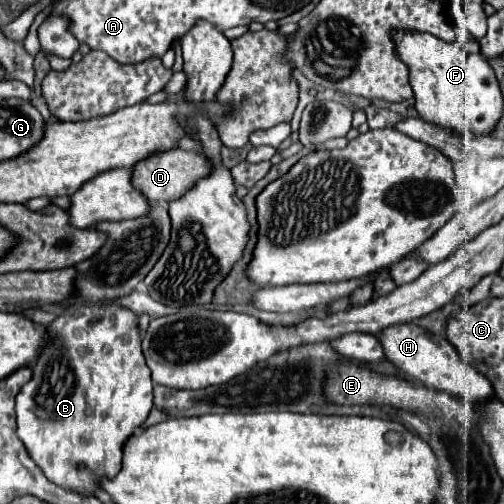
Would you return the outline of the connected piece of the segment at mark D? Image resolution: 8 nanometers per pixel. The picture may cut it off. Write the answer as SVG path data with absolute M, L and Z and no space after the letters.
M174 148L174 150L162 150L158 154L152 154L136 162L136 166L132 166L132 184L150 202L170 202L180 198L196 180L200 180L208 172L210 172L210 164L206 158L202 158L202 154Z

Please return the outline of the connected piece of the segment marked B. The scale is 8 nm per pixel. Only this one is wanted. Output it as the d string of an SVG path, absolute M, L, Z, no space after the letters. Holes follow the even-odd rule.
M72 304L72 306L66 306L64 312L60 316L56 316L54 322L50 322L46 326L46 342L42 344L40 348L40 354L36 356L34 364L32 364L32 378L30 382L26 382L18 396L16 396L16 416L18 416L18 436L20 440L24 442L24 446L28 448L30 456L34 458L34 462L38 462L38 466L42 466L44 474L48 476L48 480L52 480L54 484L60 484L62 488L70 488L70 490L76 490L76 492L94 492L98 488L98 480L102 476L116 476L120 472L120 460L122 460L122 446L124 442L134 434L134 430L138 426L144 424L144 420L148 418L150 414L150 408L152 408L152 380L150 380L150 370L144 362L144 354L142 354L142 348L140 348L140 342L142 342L142 332L136 324L136 314L122 306L122 304ZM76 464L86 464L84 470L76 468Z

